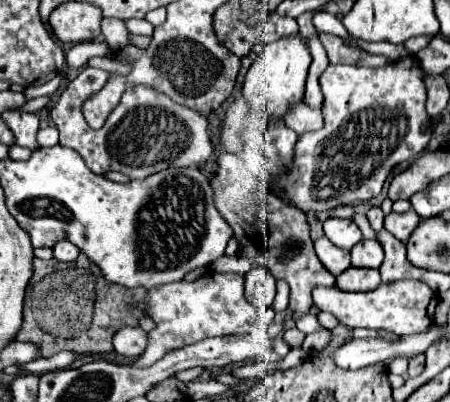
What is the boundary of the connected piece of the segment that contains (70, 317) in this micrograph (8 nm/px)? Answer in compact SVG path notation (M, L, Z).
M55 258L51 260L33 260L33 278L29 280L27 294L25 294L25 306L23 306L23 326L17 334L17 340L23 342L35 342L41 346L41 356L49 358L59 350L73 350L77 354L105 354L113 352L113 336L117 330L125 326L139 326L139 320L147 316L145 310L135 308L129 310L133 304L145 302L145 288L125 288L117 286L115 282L105 280L103 276L97 276L89 268L77 268L77 266L61 266Z

